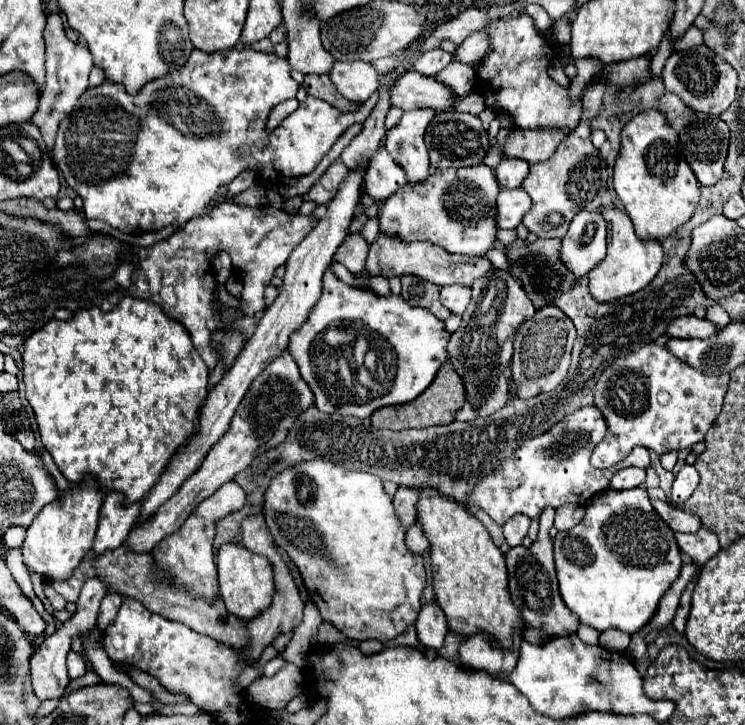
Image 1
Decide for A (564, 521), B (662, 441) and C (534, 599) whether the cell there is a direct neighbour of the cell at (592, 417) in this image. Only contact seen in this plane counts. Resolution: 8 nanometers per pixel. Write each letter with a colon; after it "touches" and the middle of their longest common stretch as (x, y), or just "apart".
A: touches (571, 503)
B: touches (603, 438)
C: touches (544, 509)

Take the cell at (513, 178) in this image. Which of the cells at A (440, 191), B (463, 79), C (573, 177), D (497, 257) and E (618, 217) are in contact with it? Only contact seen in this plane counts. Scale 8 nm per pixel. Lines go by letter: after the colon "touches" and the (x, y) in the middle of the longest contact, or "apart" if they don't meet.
A: touches (496, 179)
B: apart
C: touches (525, 176)
D: apart
E: apart

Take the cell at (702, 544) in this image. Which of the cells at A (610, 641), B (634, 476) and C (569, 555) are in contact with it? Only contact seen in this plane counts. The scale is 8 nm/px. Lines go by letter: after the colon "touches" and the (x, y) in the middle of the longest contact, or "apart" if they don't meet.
A: apart
B: apart
C: touches (677, 543)

